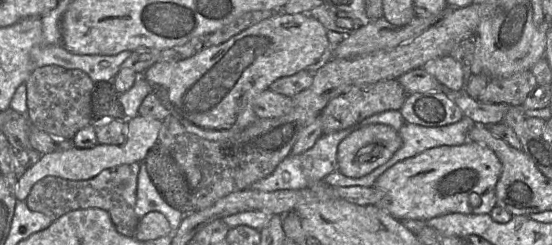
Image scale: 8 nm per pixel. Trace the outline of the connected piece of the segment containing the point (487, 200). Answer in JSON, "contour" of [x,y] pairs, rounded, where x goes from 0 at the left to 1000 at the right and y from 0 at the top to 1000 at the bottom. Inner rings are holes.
{"contour":[[[846,576],[837,592],[803,592],[795,600],[786,600],[774,608],[761,629],[732,649],[728,657],[719,661],[707,686],[703,686],[678,747],[678,763],[692,784],[692,812],[685,841],[696,853],[701,869],[705,869],[714,890],[730,906],[732,898],[777,898],[784,886],[813,873],[813,869],[837,869],[837,873],[888,873],[891,849],[899,841],[899,751],[906,722],[909,698],[909,669],[900,641],[900,633],[884,600],[855,580]],[[855,792],[864,792],[871,808],[871,829],[866,845],[857,849],[850,829],[850,808]]]}

